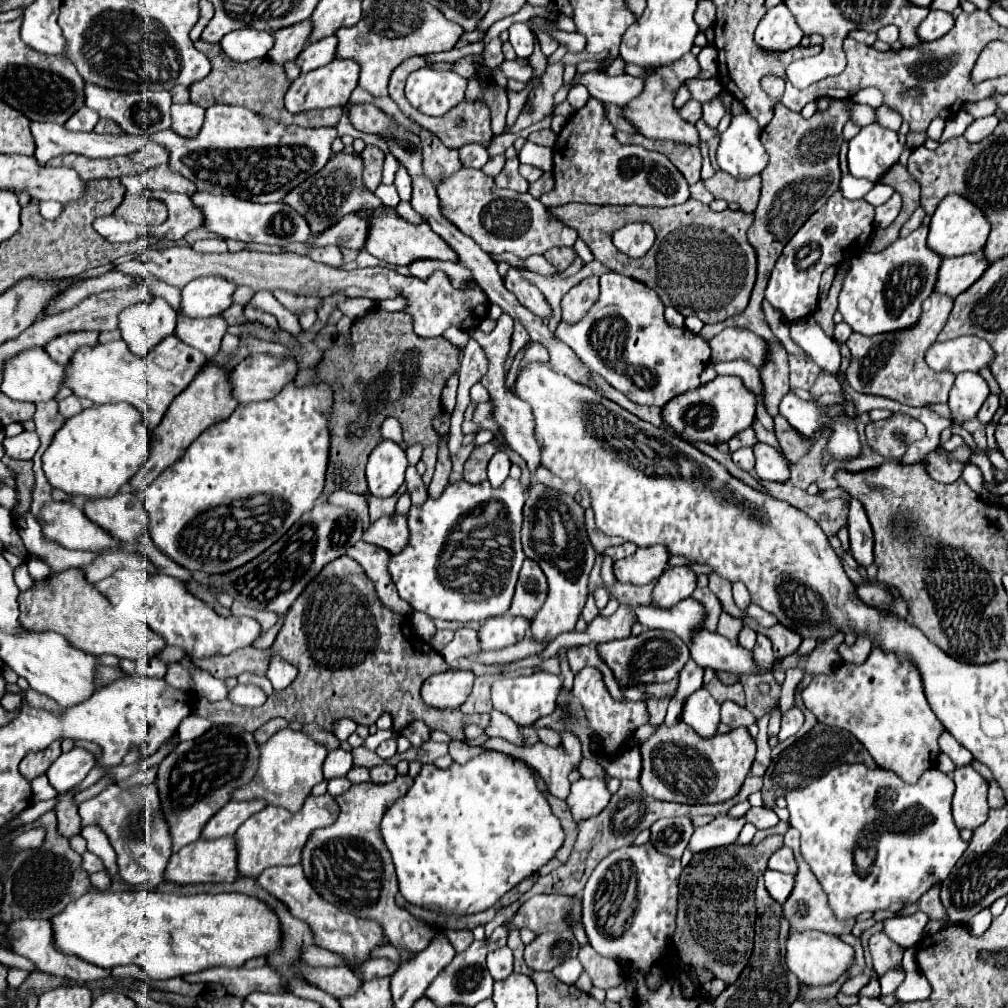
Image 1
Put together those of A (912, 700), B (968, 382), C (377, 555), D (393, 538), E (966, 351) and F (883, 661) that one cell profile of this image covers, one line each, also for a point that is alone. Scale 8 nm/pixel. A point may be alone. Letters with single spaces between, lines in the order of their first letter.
A F
B
C
D
E

